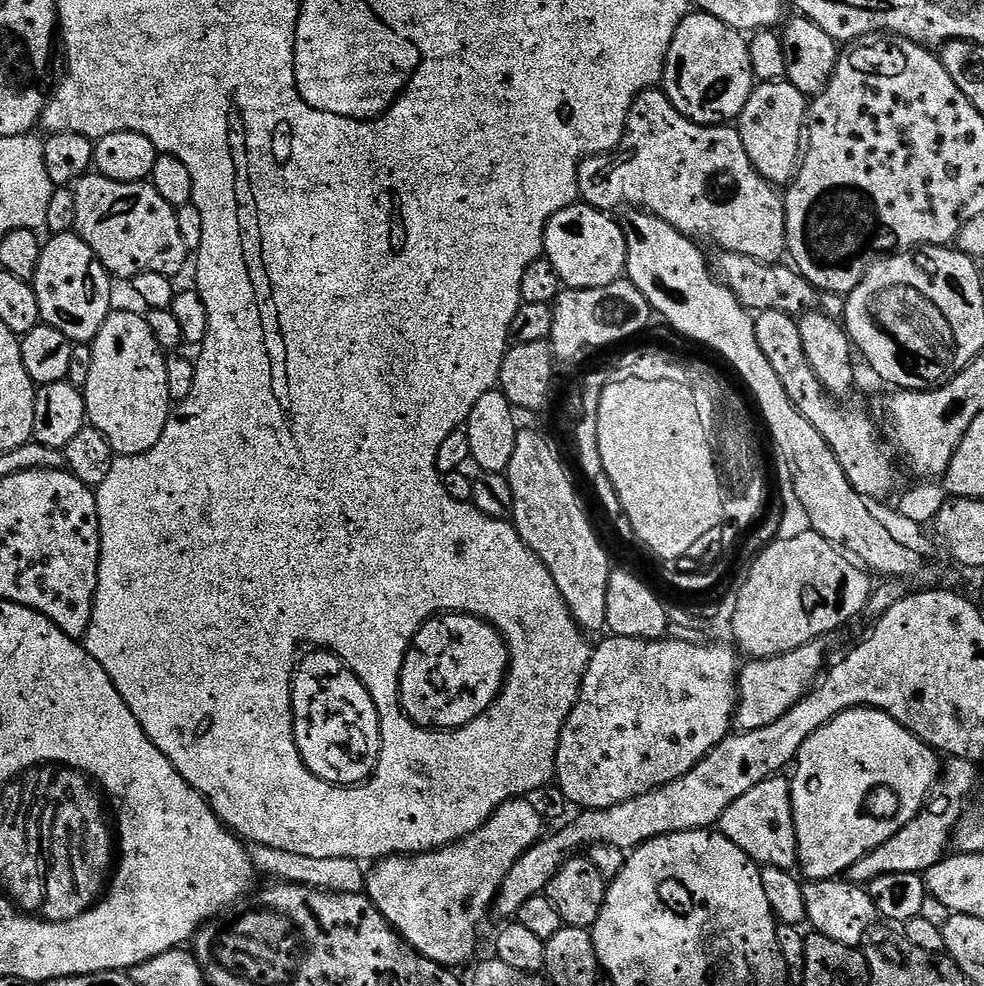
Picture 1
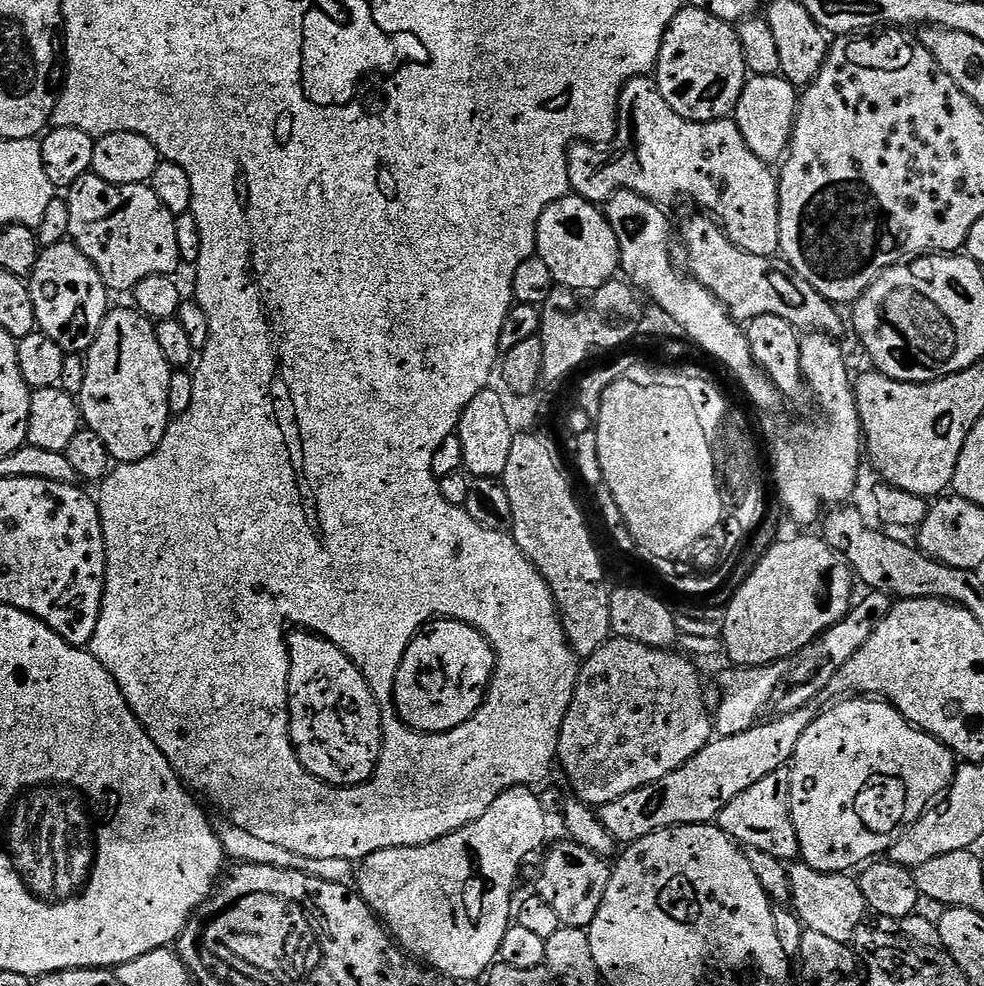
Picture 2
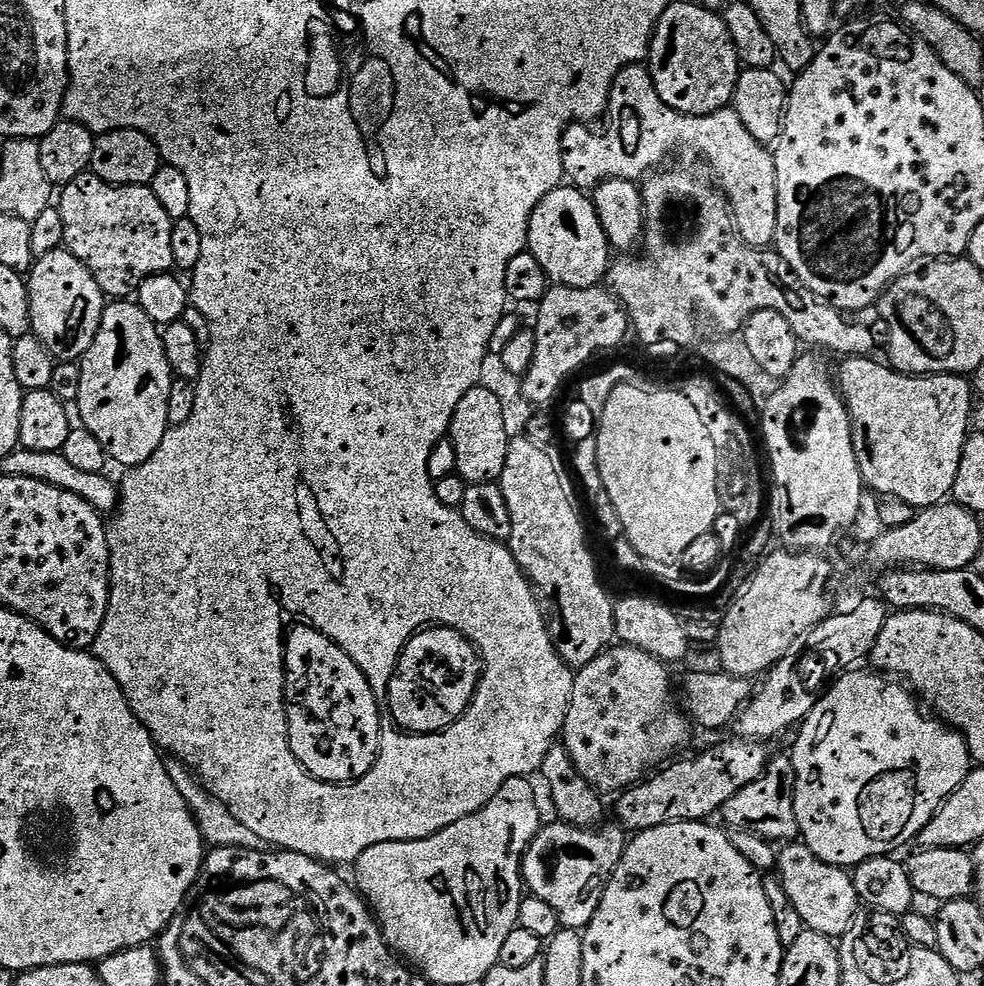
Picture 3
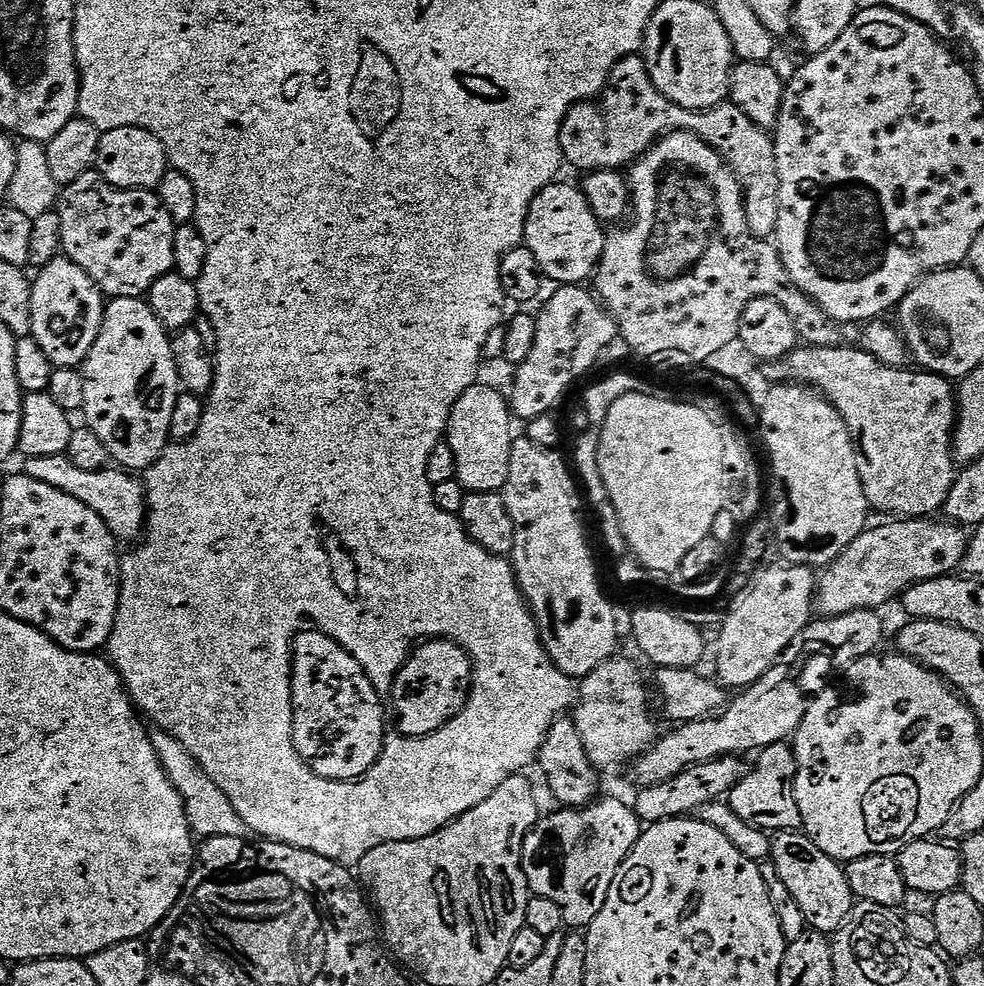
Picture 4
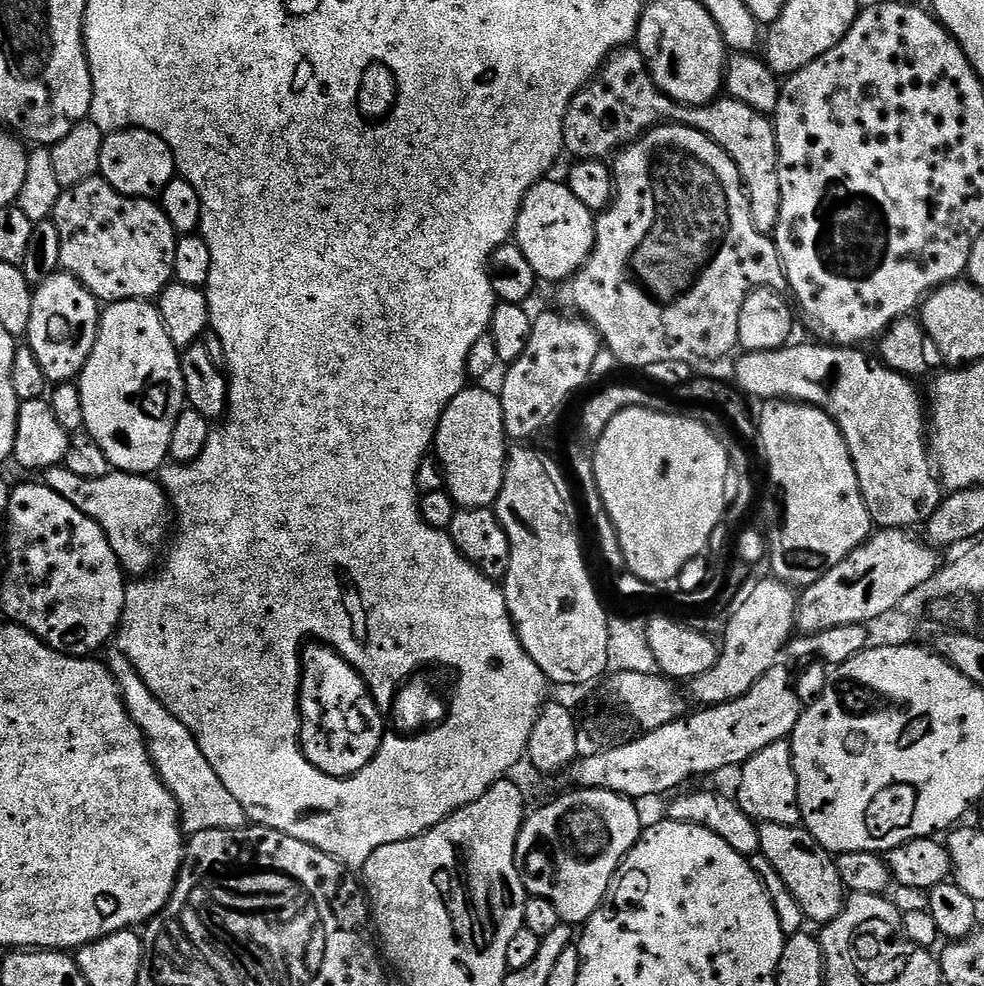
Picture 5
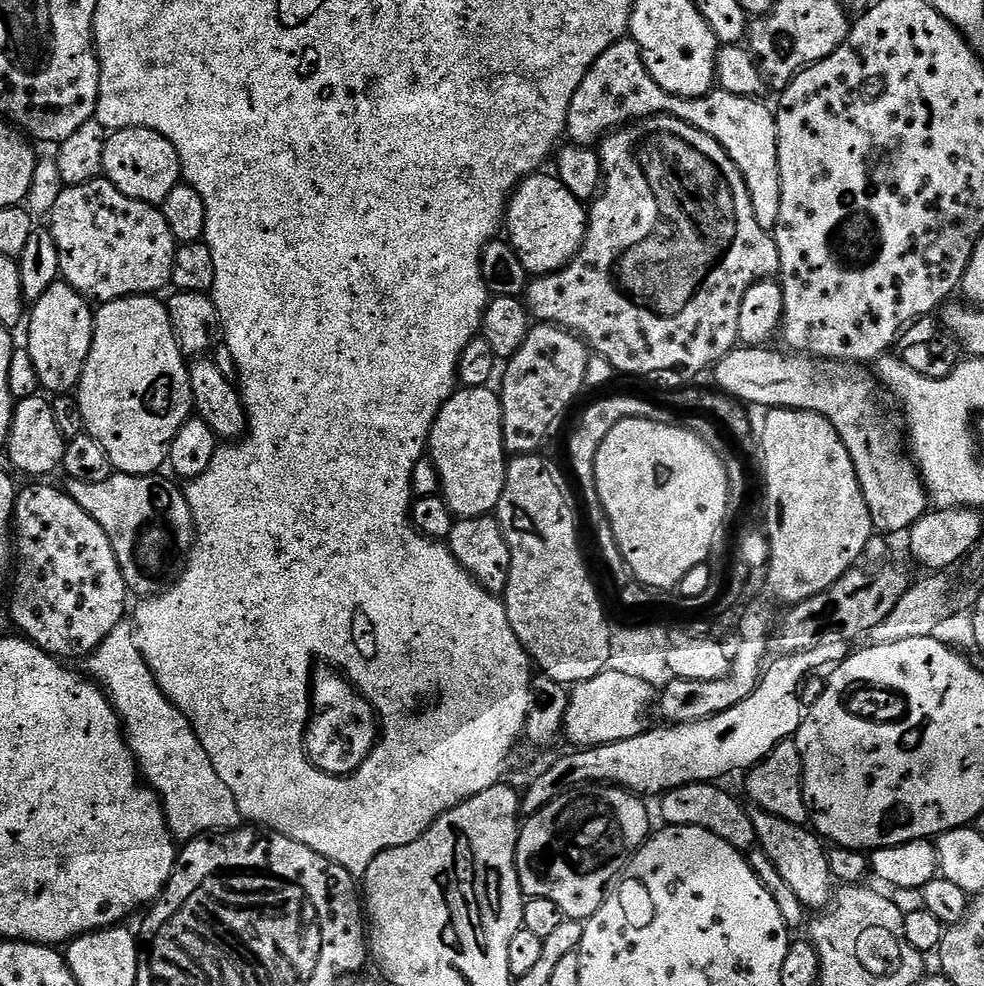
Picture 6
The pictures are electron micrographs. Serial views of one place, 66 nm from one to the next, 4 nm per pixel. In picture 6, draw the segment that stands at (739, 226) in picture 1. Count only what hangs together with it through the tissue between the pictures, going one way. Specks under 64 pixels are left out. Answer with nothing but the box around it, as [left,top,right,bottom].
[566,38,782,232]

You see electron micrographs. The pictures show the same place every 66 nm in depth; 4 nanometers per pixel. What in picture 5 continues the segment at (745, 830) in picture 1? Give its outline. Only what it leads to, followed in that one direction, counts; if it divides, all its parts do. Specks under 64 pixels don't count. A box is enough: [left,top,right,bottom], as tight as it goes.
[734,739,801,828]

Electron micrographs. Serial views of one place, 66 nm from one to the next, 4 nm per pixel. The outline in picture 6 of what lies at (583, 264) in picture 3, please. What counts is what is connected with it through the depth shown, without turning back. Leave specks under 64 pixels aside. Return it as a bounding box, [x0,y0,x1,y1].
[506,175,588,277]

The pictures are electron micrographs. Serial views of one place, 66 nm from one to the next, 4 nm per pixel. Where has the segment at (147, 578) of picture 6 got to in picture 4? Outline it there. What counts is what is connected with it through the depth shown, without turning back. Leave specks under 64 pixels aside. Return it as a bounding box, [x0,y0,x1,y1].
[23,456,146,542]

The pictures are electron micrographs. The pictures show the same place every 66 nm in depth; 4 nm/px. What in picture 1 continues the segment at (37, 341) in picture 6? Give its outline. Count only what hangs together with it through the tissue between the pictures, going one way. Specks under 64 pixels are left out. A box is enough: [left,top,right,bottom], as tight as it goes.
[34,231,113,344]

